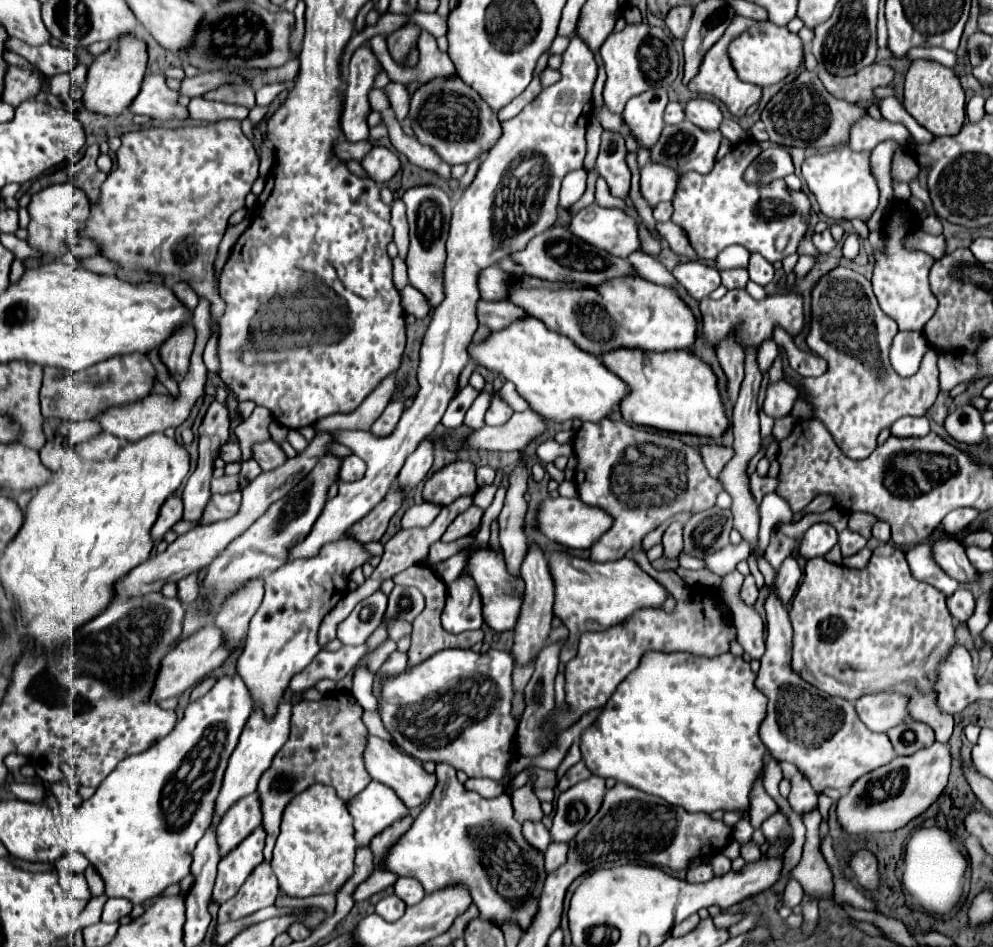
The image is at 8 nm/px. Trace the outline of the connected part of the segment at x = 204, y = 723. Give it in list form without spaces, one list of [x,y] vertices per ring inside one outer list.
[[[222,675],[204,697],[188,703],[184,717],[176,723],[168,737],[152,745],[152,749],[120,761],[120,765],[116,765],[112,775],[106,777],[96,793],[72,811],[68,825],[76,849],[100,873],[104,893],[108,897],[124,897],[134,905],[140,905],[152,897],[158,897],[168,885],[178,883],[190,873],[192,849],[210,825],[212,801],[220,789],[220,781],[228,765],[228,753],[232,753],[236,747],[252,707],[248,687],[240,675]]]

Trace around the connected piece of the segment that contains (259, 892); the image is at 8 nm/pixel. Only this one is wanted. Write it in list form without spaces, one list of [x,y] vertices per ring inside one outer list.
[[[262,861],[246,879],[242,889],[228,901],[222,903],[218,909],[218,923],[226,923],[232,919],[246,917],[262,907],[274,905],[278,897],[278,881],[268,861]]]

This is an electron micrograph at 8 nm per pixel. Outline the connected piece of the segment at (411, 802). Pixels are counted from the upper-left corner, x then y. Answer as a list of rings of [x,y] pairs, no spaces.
[[[368,735],[366,739],[366,747],[362,753],[364,759],[364,767],[366,771],[370,771],[370,777],[378,783],[388,785],[390,789],[394,789],[394,793],[400,797],[400,801],[408,807],[408,809],[418,809],[424,805],[424,801],[428,801],[432,789],[436,787],[436,775],[430,775],[424,771],[422,763],[416,761],[414,757],[410,757],[408,753],[400,751],[396,745],[392,745],[386,739]]]

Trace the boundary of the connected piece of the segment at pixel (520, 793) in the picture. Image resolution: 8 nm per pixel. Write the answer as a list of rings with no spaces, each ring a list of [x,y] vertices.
[[[530,783],[526,787],[514,791],[510,797],[512,797],[512,807],[514,807],[514,819],[520,825],[526,823],[526,821],[542,821],[544,813],[540,809],[538,797],[532,793]]]

